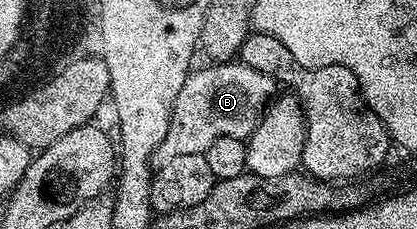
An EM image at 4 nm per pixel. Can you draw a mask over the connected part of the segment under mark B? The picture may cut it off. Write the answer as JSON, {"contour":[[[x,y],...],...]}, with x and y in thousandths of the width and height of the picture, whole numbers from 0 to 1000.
{"contour":[[[506,275],[499,288],[499,301],[470,297],[448,323],[444,380],[434,380],[424,450],[415,450],[405,572],[396,572],[396,607],[386,607],[376,672],[384,707],[424,677],[494,672],[496,646],[532,598],[590,616],[662,419],[664,358],[604,293],[580,275]]]}

